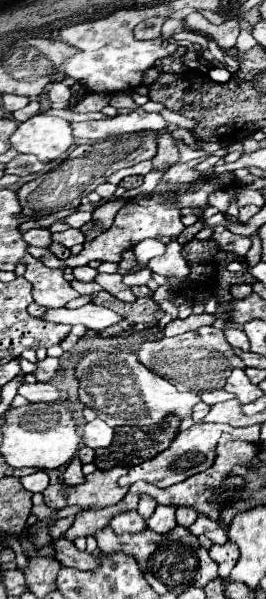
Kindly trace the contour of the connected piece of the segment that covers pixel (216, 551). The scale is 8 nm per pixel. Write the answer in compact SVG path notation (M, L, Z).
M227 541L225 545L213 545L209 549L209 555L219 565L219 577L229 579L229 573L239 559L239 547L233 541Z

